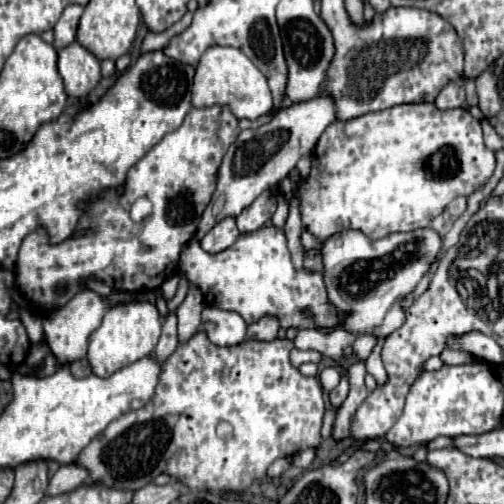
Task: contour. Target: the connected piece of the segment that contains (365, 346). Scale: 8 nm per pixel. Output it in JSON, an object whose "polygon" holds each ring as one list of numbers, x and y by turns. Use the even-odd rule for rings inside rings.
{"polygon":[[358,336,358,338,354,340,356,358,358,358,358,360,366,360,366,358,370,356,370,352,374,350,376,342,378,342,378,338,374,338,374,336]]}

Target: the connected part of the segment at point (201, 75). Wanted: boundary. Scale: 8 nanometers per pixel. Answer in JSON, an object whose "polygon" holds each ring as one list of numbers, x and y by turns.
{"polygon":[[212,46,204,52,202,60,196,66,194,90,192,90,192,106,228,106,236,118,256,120,274,110,272,92,268,88,266,76,248,60,248,56,238,48,228,46]]}

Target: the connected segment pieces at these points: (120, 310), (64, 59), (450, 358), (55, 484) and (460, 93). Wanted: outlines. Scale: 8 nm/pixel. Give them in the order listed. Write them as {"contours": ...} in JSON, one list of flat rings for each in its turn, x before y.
{"contours":[[[122,302,112,306,104,316,102,326,90,336,88,360,92,372,98,376,110,376,120,368,152,354,160,338,160,328,162,328,162,318,156,304,152,302]],[[78,42,58,50,58,64,60,64,58,70,62,74,66,94,70,98,76,100,84,98,102,80,100,60]],[[442,350,442,354,440,354,440,358,442,358,442,362,446,362,446,364,464,364,464,362,476,362,476,358,472,356,472,354,468,354,468,352,462,352,462,350]],[[74,464,70,466,60,466,58,472,50,478,50,484,46,488,46,496,58,496,58,494,66,494,70,490,76,490,78,486,82,486,88,480,88,470,78,468]],[[456,80,456,82,450,82,442,88,442,92,436,96,434,104,440,108,440,110,448,110,448,108,460,108,464,106,464,84,462,80]]]}

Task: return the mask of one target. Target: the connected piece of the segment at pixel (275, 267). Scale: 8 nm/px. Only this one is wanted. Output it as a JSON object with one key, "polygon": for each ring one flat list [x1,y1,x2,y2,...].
{"polygon":[[260,228,250,234,240,234,234,246,218,252,206,254,198,240,192,238,182,248,182,258,178,260,178,270,188,282,196,284,208,306,238,312,248,324,260,320,262,316,278,316,284,328,318,328,318,326,338,326,342,320,334,308,328,304,322,272,294,270,290,252,286,246,286,236,280,228]]}

